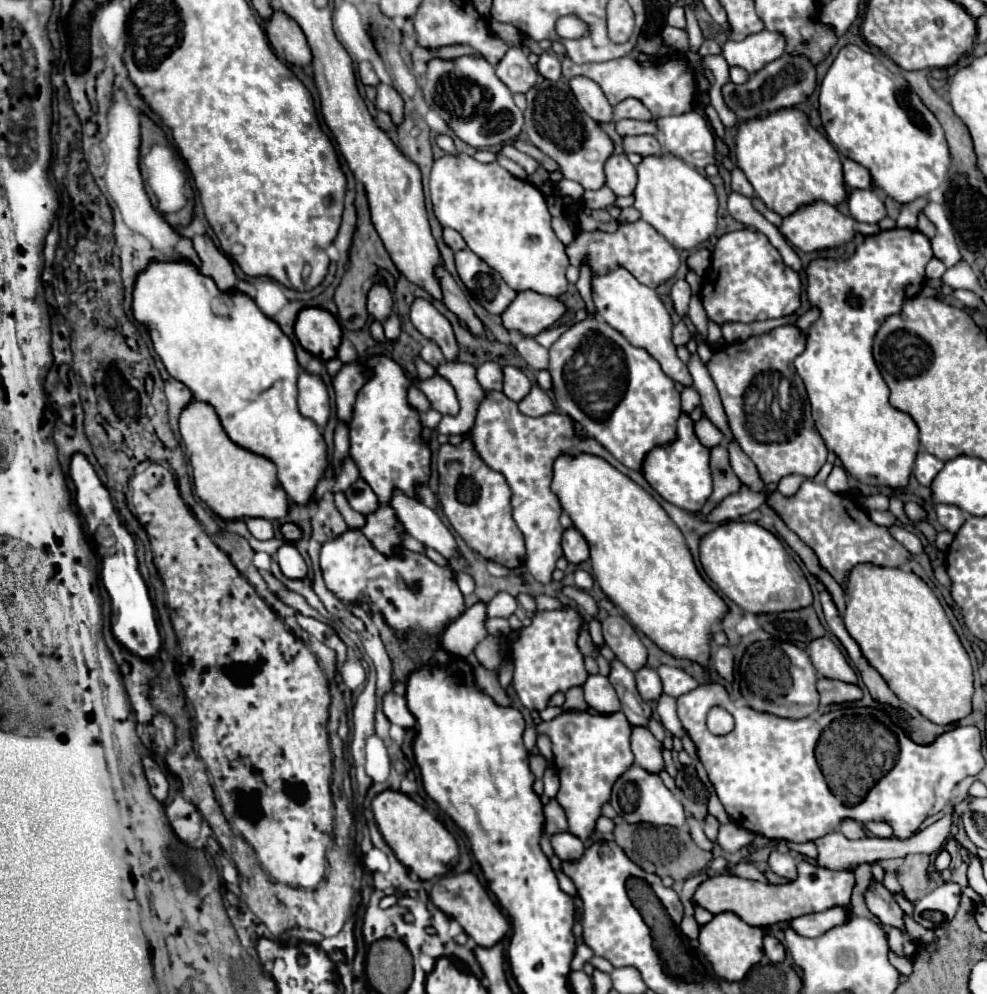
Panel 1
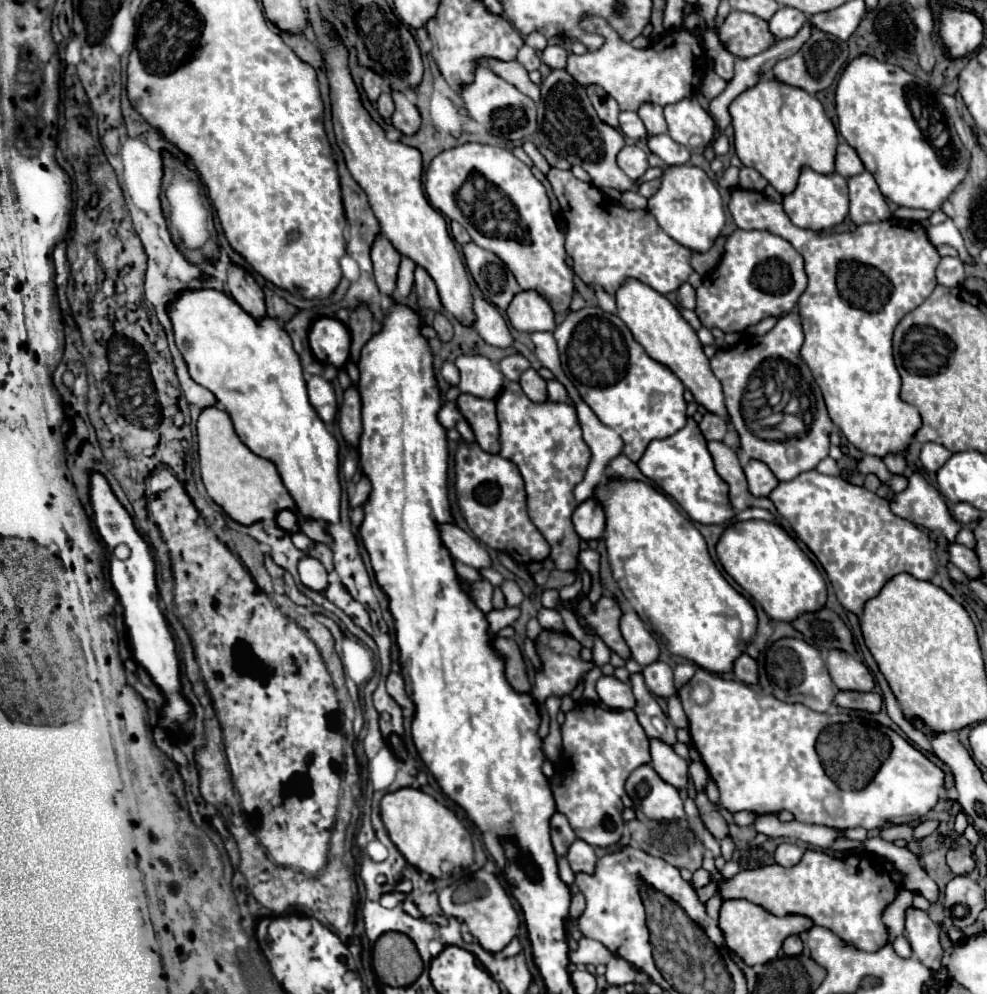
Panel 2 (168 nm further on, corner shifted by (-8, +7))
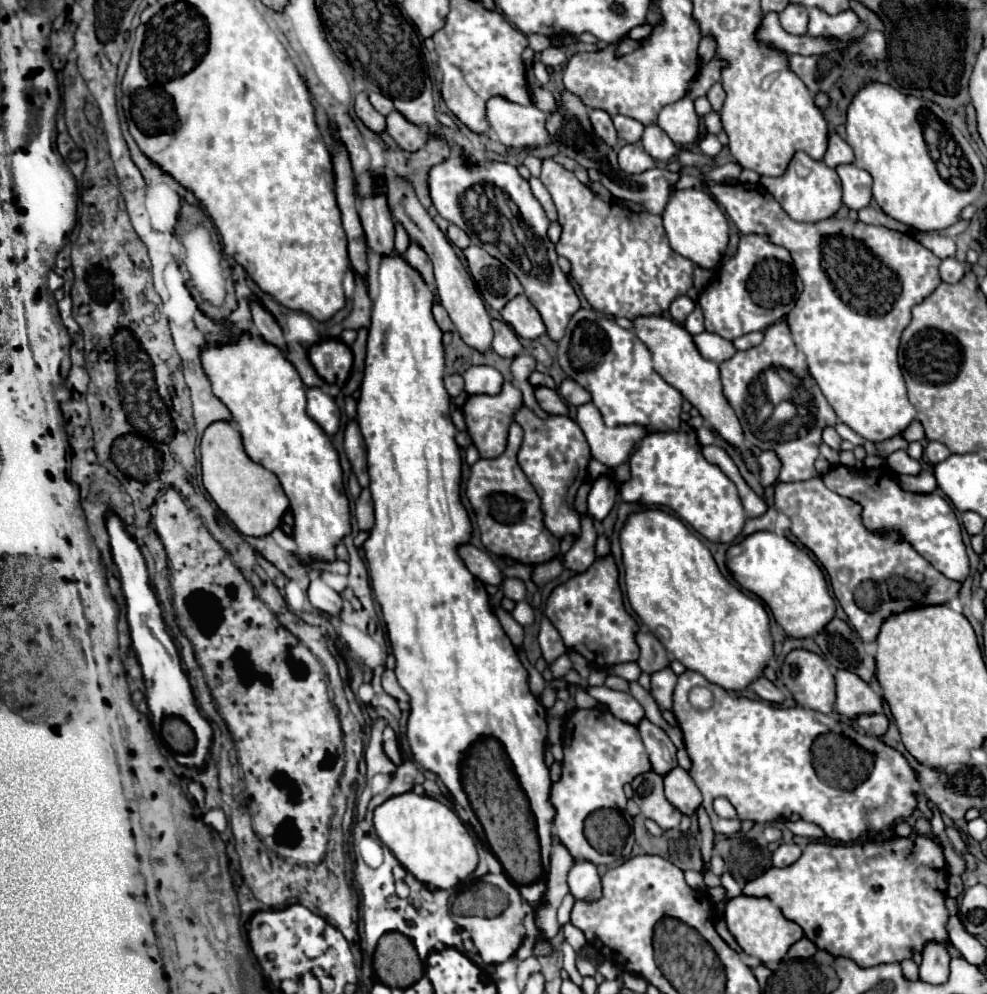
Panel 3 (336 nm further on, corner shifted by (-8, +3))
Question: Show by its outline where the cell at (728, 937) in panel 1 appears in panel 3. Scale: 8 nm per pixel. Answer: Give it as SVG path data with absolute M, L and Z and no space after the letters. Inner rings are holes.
M738 895L728 901L726 913L724 913L726 925L730 933L736 937L738 945L744 949L744 953L758 957L762 963L778 963L786 955L786 951L804 937L804 931L788 921L782 911L766 897L748 897L748 895Z

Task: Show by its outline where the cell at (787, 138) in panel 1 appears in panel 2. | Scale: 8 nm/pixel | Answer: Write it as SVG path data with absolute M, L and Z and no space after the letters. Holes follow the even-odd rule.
M766 79L738 95L730 105L730 115L734 125L734 147L742 165L756 169L778 193L790 195L794 191L802 167L810 167L822 175L834 173L838 135L822 103L814 95Z

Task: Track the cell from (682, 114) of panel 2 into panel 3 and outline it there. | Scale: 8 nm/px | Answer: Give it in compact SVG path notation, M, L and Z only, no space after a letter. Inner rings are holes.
M684 97L672 105L666 105L660 111L658 127L676 143L676 145L688 145L698 141L698 115L694 111L692 99Z

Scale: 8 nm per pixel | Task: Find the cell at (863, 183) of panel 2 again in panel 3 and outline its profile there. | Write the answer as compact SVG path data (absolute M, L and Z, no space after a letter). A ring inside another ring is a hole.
M852 163L836 167L836 171L838 171L840 181L842 181L844 205L848 205L854 211L866 207L872 199L872 177Z

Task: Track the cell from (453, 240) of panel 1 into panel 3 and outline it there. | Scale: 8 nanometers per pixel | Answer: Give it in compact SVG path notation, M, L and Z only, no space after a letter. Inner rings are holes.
M450 225L448 227L448 239L450 239L450 243L454 243L456 247L460 247L460 249L466 249L468 245L470 245L470 239L468 239L468 235L460 229L460 227L456 227L456 225Z

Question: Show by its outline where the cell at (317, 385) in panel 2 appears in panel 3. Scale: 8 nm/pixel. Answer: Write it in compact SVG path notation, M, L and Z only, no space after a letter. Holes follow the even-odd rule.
M318 387L306 391L308 395L308 415L324 429L326 435L334 435L340 429L340 411L334 399L322 393Z

